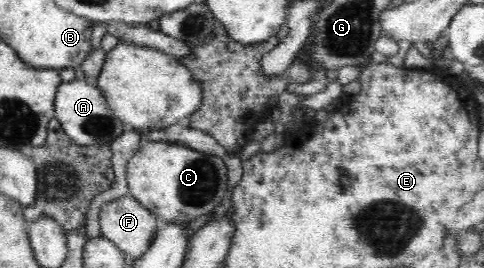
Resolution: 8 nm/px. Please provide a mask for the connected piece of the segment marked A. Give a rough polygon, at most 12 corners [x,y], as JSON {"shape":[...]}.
{"shape":[[93,82],[61,83],[62,132],[83,146],[110,143],[128,127]]}

